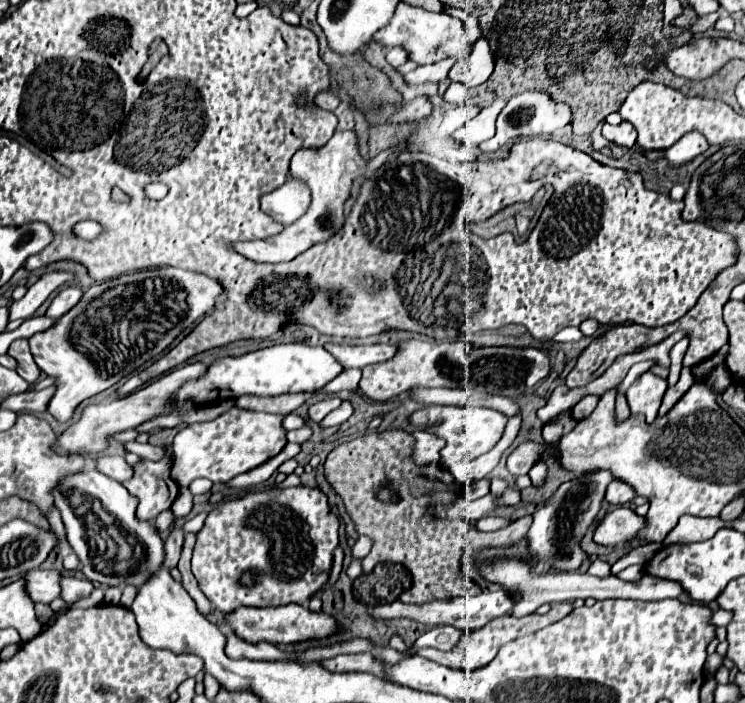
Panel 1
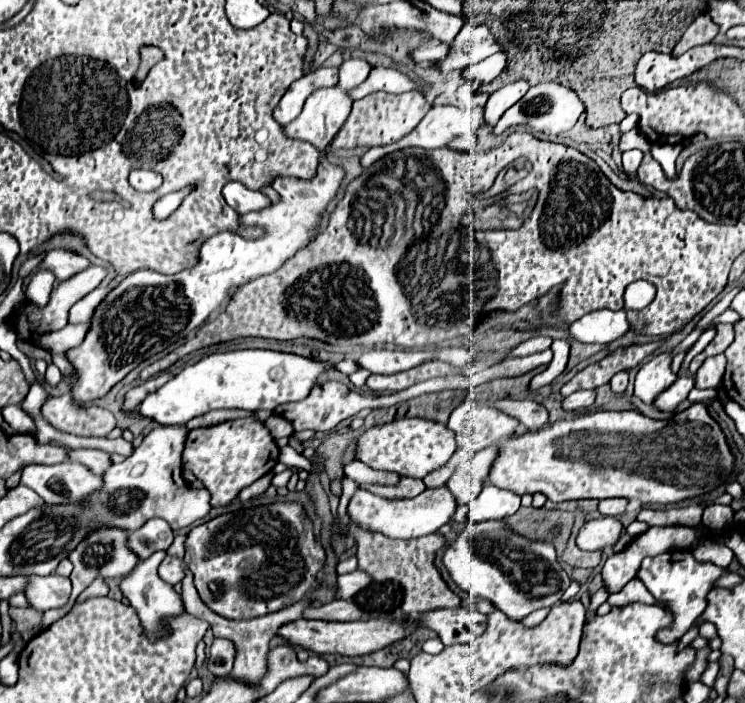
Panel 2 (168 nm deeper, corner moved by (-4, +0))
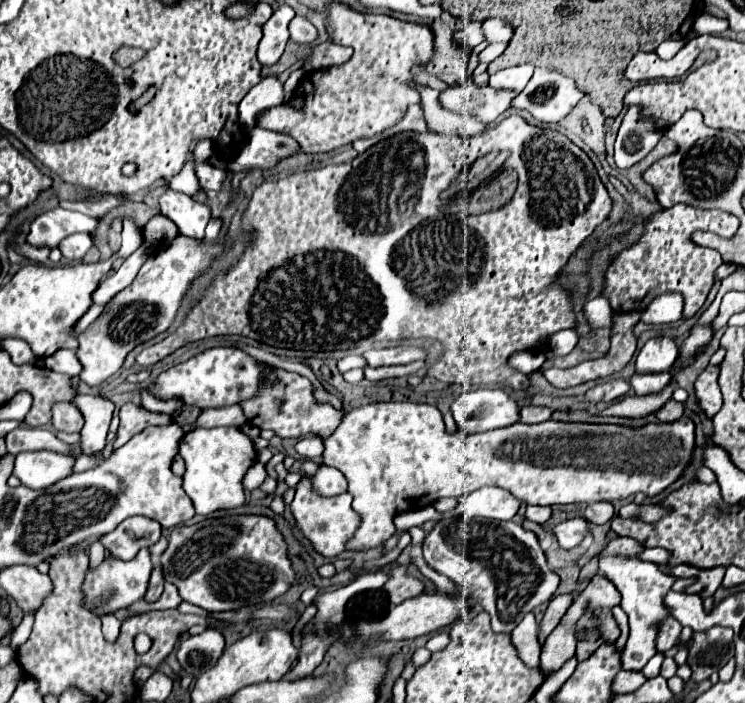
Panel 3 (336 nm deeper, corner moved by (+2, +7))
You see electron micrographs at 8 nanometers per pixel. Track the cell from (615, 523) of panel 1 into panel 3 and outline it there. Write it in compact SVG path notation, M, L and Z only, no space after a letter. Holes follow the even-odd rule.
M570 518L570 520L554 526L550 532L556 536L556 540L558 540L558 544L562 548L574 548L588 534L586 526L588 526L586 520L582 520L582 518Z

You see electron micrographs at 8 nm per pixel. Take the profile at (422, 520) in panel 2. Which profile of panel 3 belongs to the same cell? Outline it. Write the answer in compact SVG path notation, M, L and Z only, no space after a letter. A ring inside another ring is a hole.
M302 478L302 482L298 484L290 510L292 510L292 516L294 516L296 526L302 532L302 536L312 544L314 552L318 552L326 558L338 556L344 550L346 538L350 538L350 534L354 534L354 530L358 526L358 514L354 514L354 510L350 506L350 494L344 492L334 498L322 498L312 492L308 478Z

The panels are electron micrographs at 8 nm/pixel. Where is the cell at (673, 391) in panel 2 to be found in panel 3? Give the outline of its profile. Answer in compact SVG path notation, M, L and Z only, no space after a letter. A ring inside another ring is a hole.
M634 372L630 378L632 388L636 390L636 394L644 396L644 394L652 394L656 390L662 390L662 386L666 386L666 382L670 382L670 372L658 372L658 374L642 374L642 372Z

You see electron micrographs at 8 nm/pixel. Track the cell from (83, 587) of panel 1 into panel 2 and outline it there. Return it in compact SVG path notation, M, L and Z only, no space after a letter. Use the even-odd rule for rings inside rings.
M52 573L48 577L30 577L28 591L24 593L30 605L38 611L48 611L52 607L64 607L70 599L72 583L68 577Z

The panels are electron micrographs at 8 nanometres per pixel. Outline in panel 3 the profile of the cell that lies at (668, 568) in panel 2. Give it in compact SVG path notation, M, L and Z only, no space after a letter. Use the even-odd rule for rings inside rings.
M614 538L606 544L600 558L600 574L618 588L622 598L620 608L628 614L630 620L632 634L628 636L628 642L622 650L622 670L632 670L632 672L642 670L648 664L648 660L656 654L654 648L656 622L670 614L662 604L662 598L676 582L676 576L664 574L662 566L636 558L638 552L642 552L642 546L638 546L638 542L634 542L632 538Z

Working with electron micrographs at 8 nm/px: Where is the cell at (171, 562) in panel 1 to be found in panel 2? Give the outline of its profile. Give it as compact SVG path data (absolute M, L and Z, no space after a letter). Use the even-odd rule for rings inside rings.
M166 555L166 559L160 563L160 569L158 569L160 577L172 585L180 583L182 577L184 577L184 571L182 571L182 559L180 557L174 557L174 555Z

